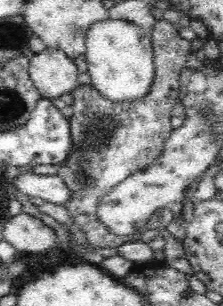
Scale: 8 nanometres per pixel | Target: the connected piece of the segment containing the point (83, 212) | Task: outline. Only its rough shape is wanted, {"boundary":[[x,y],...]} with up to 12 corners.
{"boundary":[[156,20],[155,77],[135,103],[77,85],[59,168],[89,244],[119,248],[102,197],[161,155],[194,42]]}

